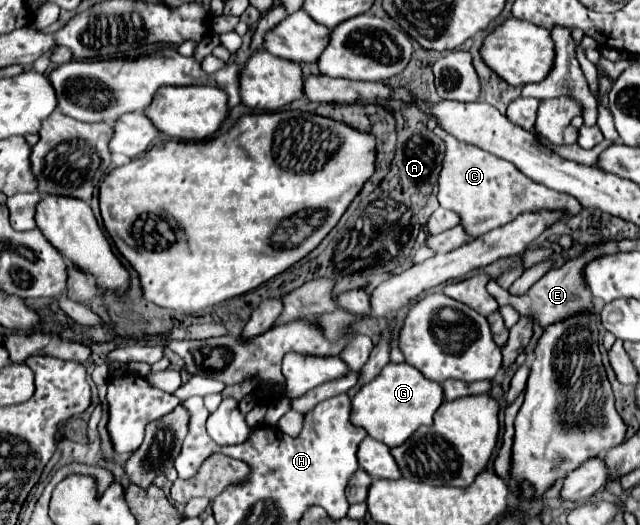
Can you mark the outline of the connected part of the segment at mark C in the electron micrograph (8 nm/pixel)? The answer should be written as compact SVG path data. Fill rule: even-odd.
M440 126L434 128L434 134L438 134L446 142L442 174L438 180L438 202L442 208L450 208L456 214L460 214L462 218L460 224L470 232L472 238L478 238L484 232L508 224L522 212L536 212L542 208L550 208L574 216L582 210L580 202L574 196L554 192L552 188L544 188L542 184L518 172L514 164L498 160L496 156L490 156L488 152L482 152L472 144L456 140L454 136L446 134L446 130L442 130Z

